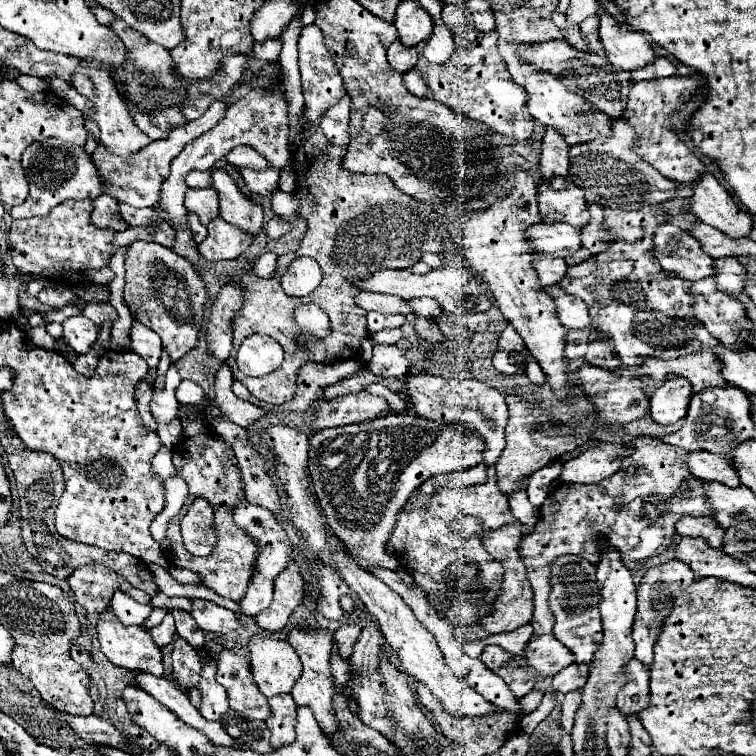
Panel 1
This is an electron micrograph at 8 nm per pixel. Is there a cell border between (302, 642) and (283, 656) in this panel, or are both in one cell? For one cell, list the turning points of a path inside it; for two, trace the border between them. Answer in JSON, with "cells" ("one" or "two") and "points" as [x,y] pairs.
{"cells":"two","points":[[287,641],[290,642],[293,650],[300,656],[300,661],[303,665],[303,671],[300,678],[296,681],[291,694]]}

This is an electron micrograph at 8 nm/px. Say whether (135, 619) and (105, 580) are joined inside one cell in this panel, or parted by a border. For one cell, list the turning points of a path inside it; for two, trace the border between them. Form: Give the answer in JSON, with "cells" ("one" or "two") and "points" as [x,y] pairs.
{"cells":"two","points":[[110,608],[113,596],[118,591],[122,591],[128,597],[132,597],[138,603],[150,604]]}

